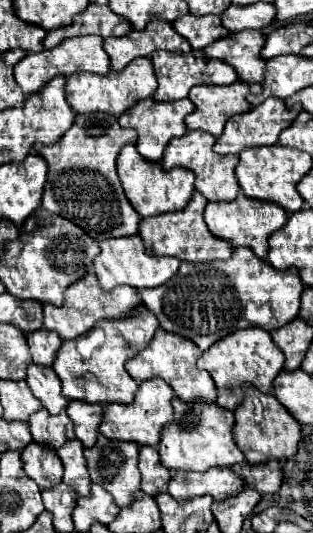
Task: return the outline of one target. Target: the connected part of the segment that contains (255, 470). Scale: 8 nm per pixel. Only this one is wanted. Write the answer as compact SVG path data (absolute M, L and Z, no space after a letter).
M247 462L239 464L233 468L243 480L245 480L245 486L249 488L255 488L259 490L261 494L275 494L283 482L283 472L281 472L281 464L279 462L265 462L265 466L249 466Z

